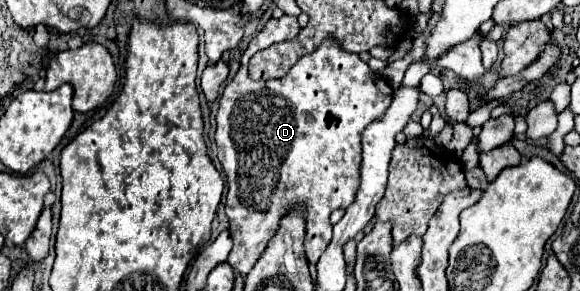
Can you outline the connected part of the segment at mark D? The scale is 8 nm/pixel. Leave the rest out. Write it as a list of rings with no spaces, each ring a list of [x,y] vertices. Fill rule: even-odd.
[[[281,16],[279,20],[271,18],[265,28],[251,40],[249,48],[243,52],[241,68],[237,76],[225,86],[219,112],[217,112],[217,130],[215,130],[215,144],[217,144],[217,158],[227,174],[227,202],[225,212],[229,216],[229,230],[233,232],[233,250],[229,254],[229,264],[239,272],[247,274],[255,262],[259,260],[261,252],[265,250],[269,238],[277,232],[277,224],[281,216],[289,210],[293,202],[307,202],[307,236],[305,236],[305,252],[309,262],[317,262],[319,256],[325,252],[333,226],[329,224],[329,216],[337,208],[349,208],[353,204],[355,194],[359,190],[359,168],[361,168],[361,132],[373,124],[375,120],[383,118],[391,106],[393,88],[383,78],[375,74],[367,62],[359,58],[355,52],[347,52],[341,48],[337,38],[325,38],[315,52],[299,58],[299,62],[287,72],[287,76],[279,80],[255,82],[247,74],[249,58],[269,48],[275,42],[295,38],[299,32],[297,18]]]

